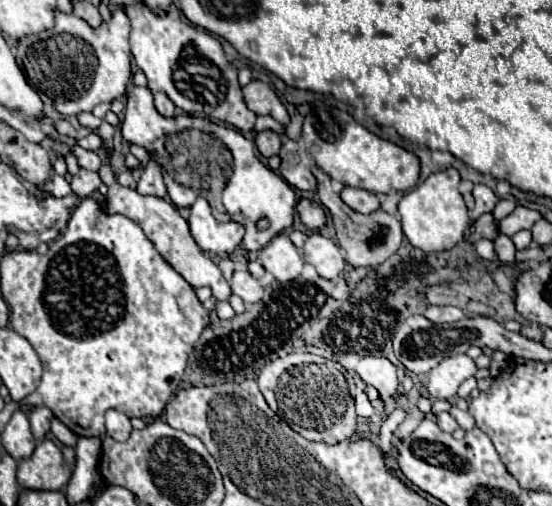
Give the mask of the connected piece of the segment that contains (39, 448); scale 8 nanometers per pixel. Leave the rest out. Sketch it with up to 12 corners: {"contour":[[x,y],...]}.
{"contour":[[44,438],[18,462],[18,484],[62,490],[72,474],[60,448]]}

